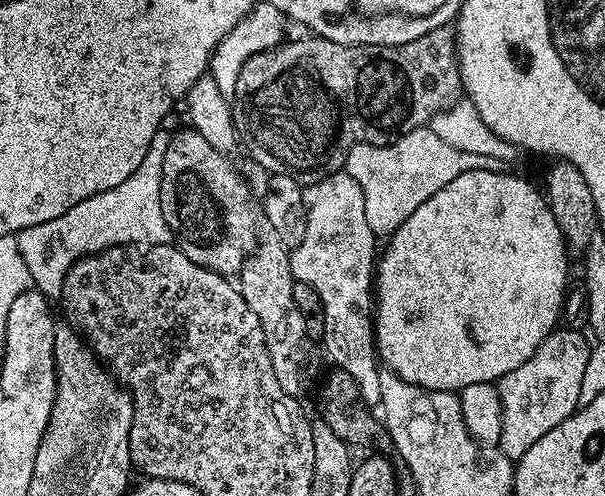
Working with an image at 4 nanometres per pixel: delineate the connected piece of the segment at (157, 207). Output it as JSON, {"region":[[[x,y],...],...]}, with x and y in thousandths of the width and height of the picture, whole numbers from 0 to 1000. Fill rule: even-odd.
{"region":[[[264,260],[246,284],[240,325],[220,341],[208,365],[200,365],[197,385],[183,381],[183,492],[198,498],[208,490],[283,490],[286,476],[266,429],[266,357],[273,351],[273,323],[279,313],[283,272]]]}

